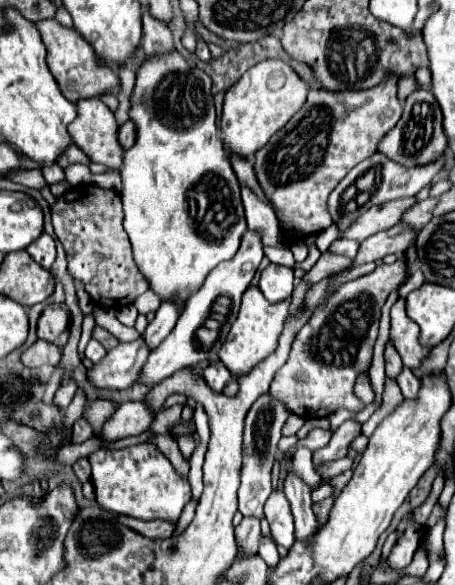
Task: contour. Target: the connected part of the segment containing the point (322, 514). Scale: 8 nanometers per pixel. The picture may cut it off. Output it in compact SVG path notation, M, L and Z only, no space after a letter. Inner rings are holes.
M328 497L328 499L320 501L320 503L314 503L312 511L314 511L314 515L316 515L316 519L318 519L320 523L328 519L328 513L330 513L330 509L332 509L332 503L334 503L334 497Z

